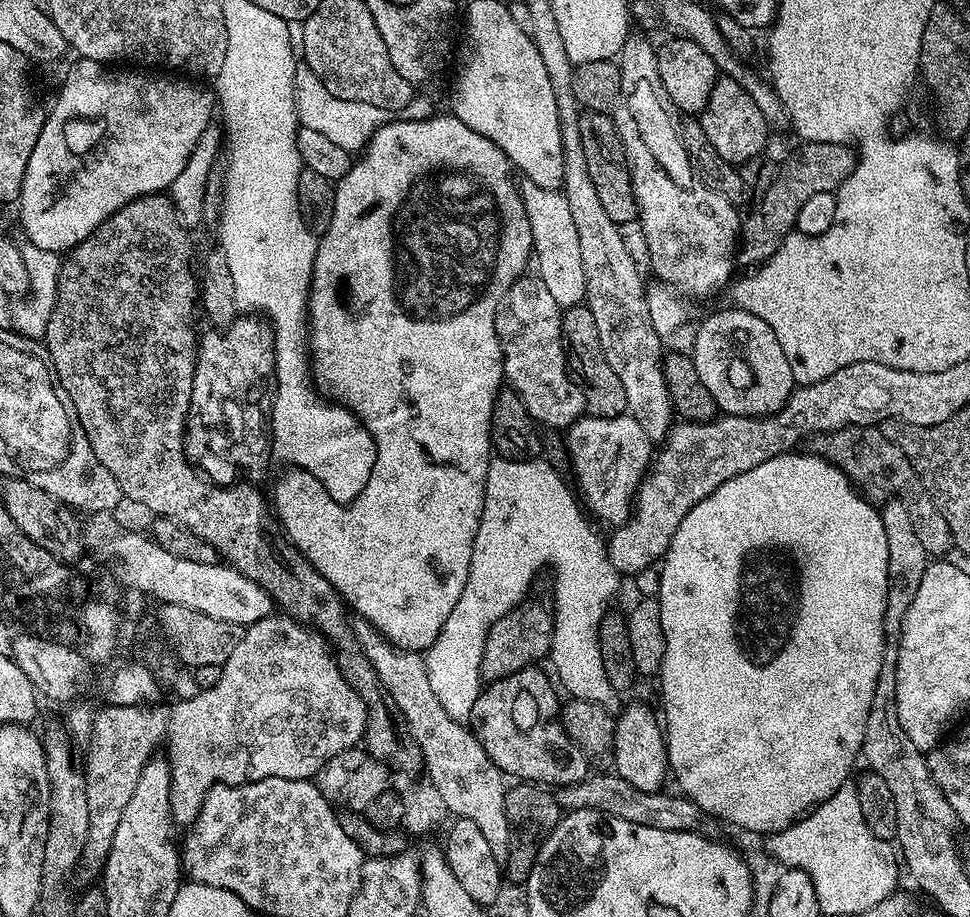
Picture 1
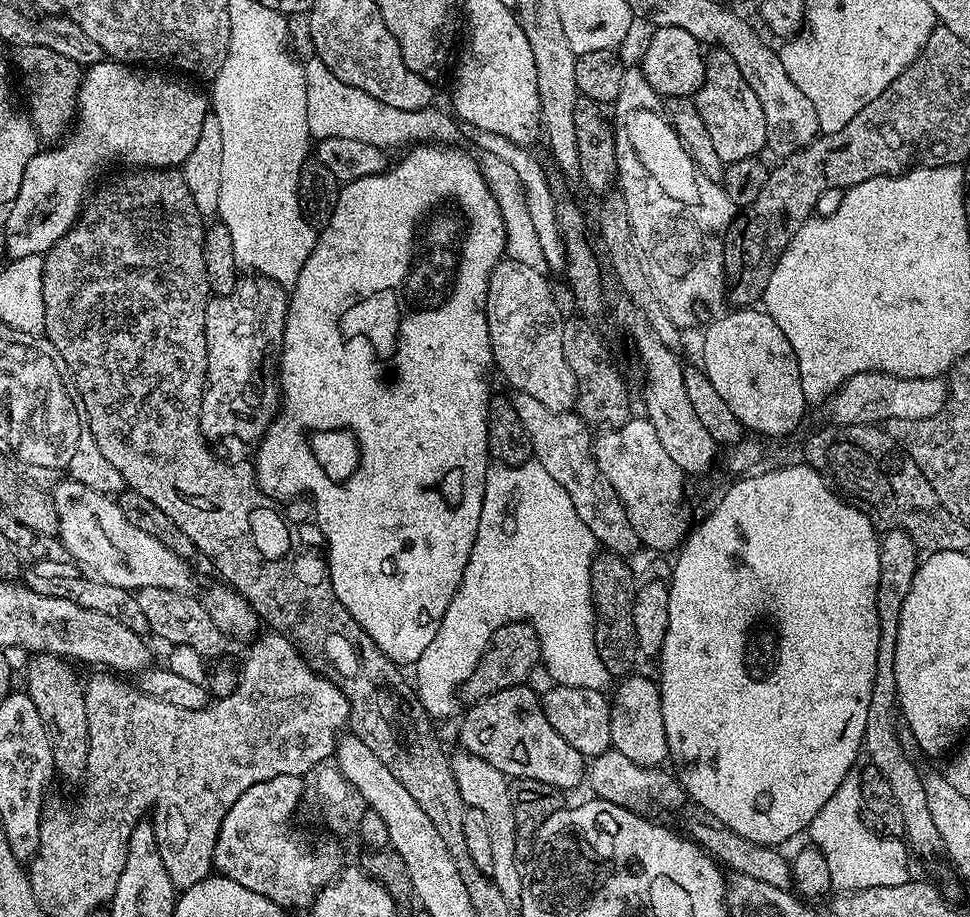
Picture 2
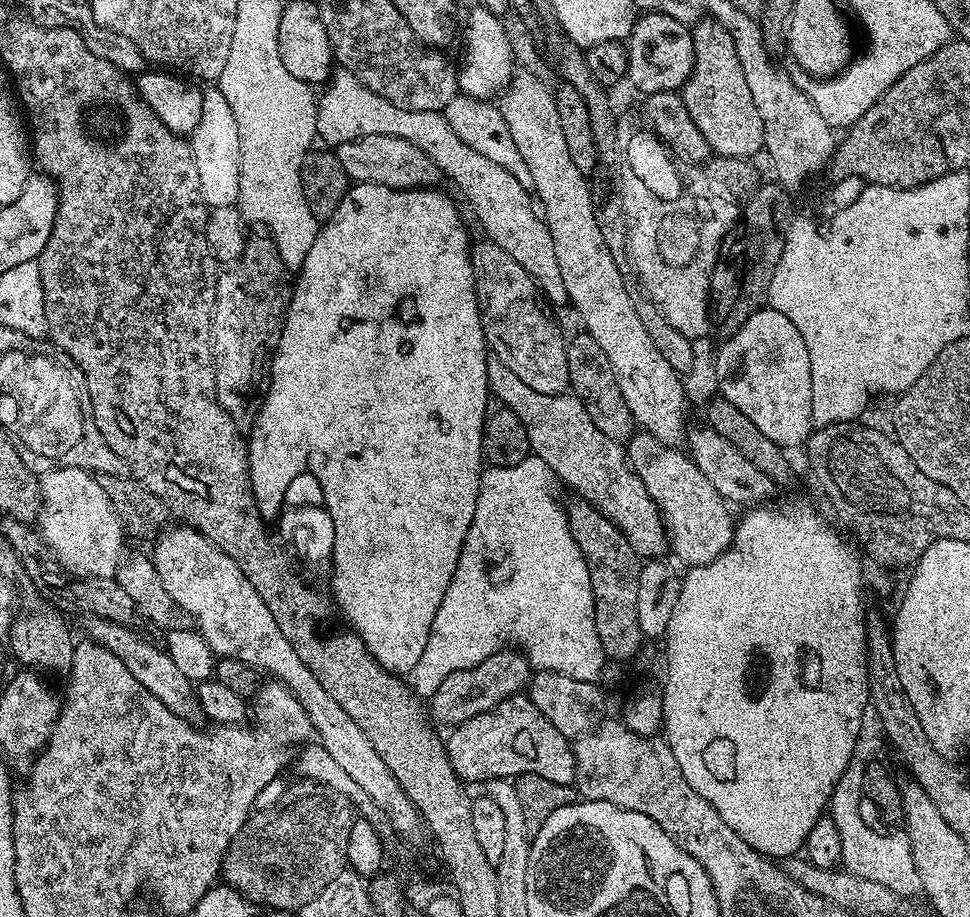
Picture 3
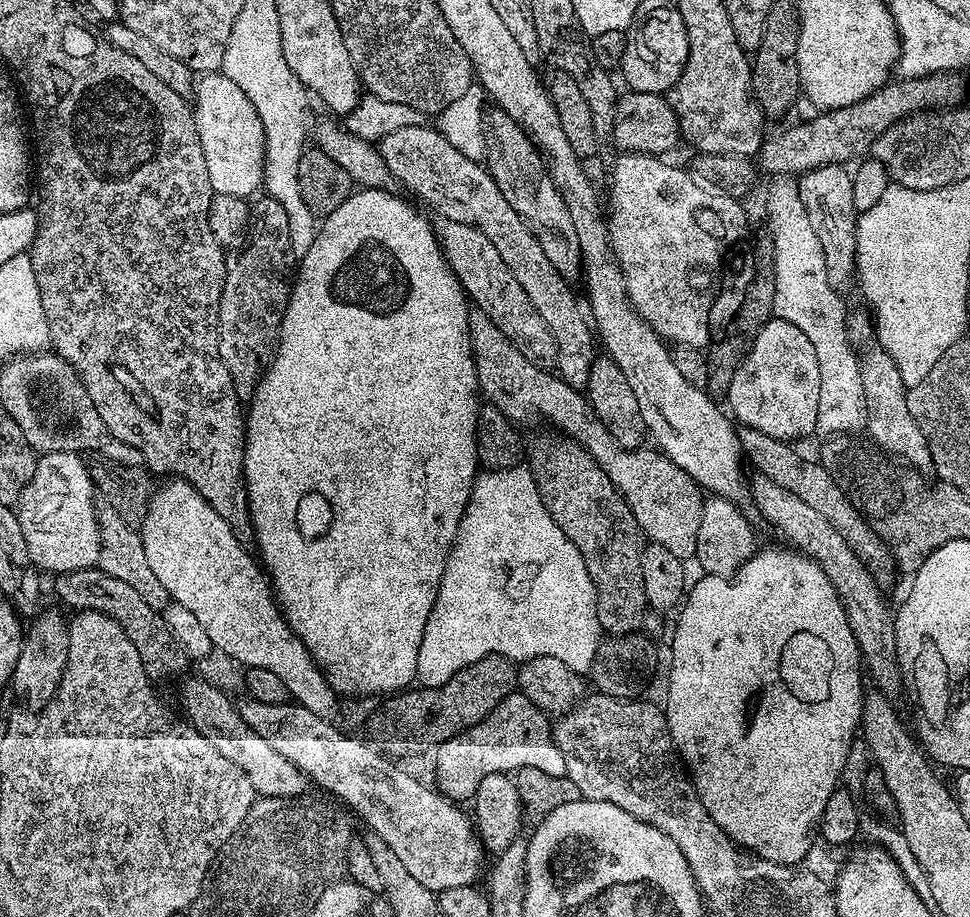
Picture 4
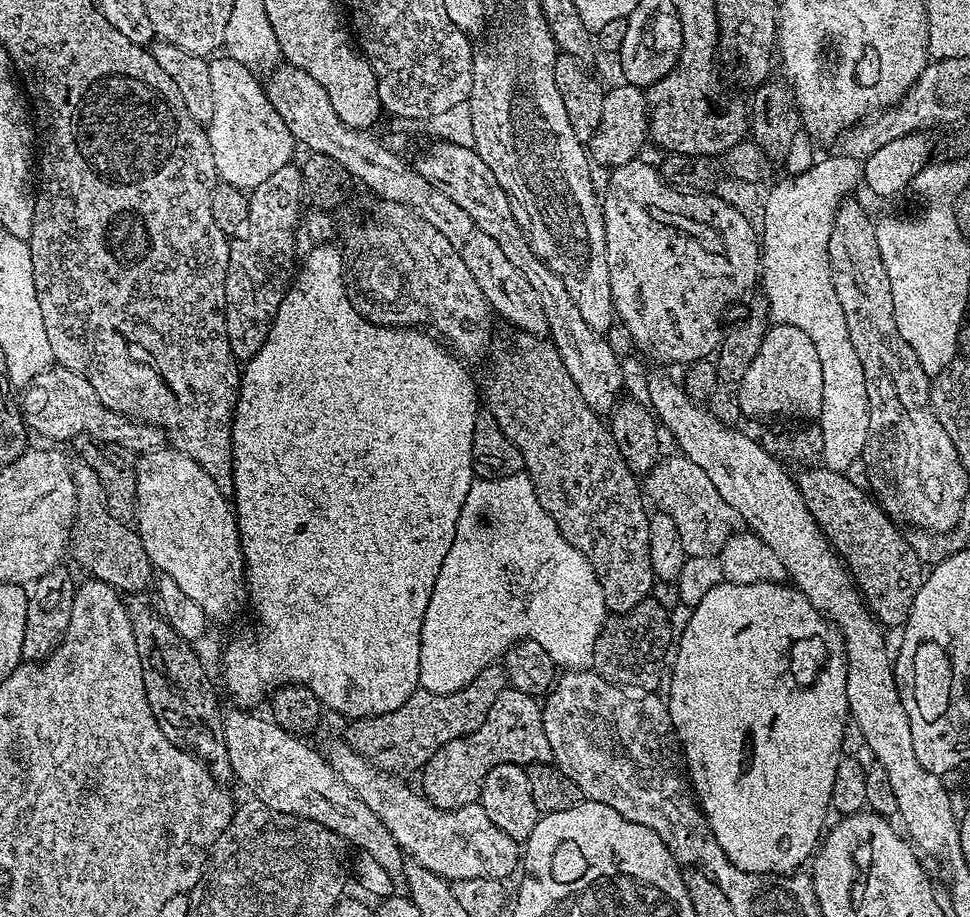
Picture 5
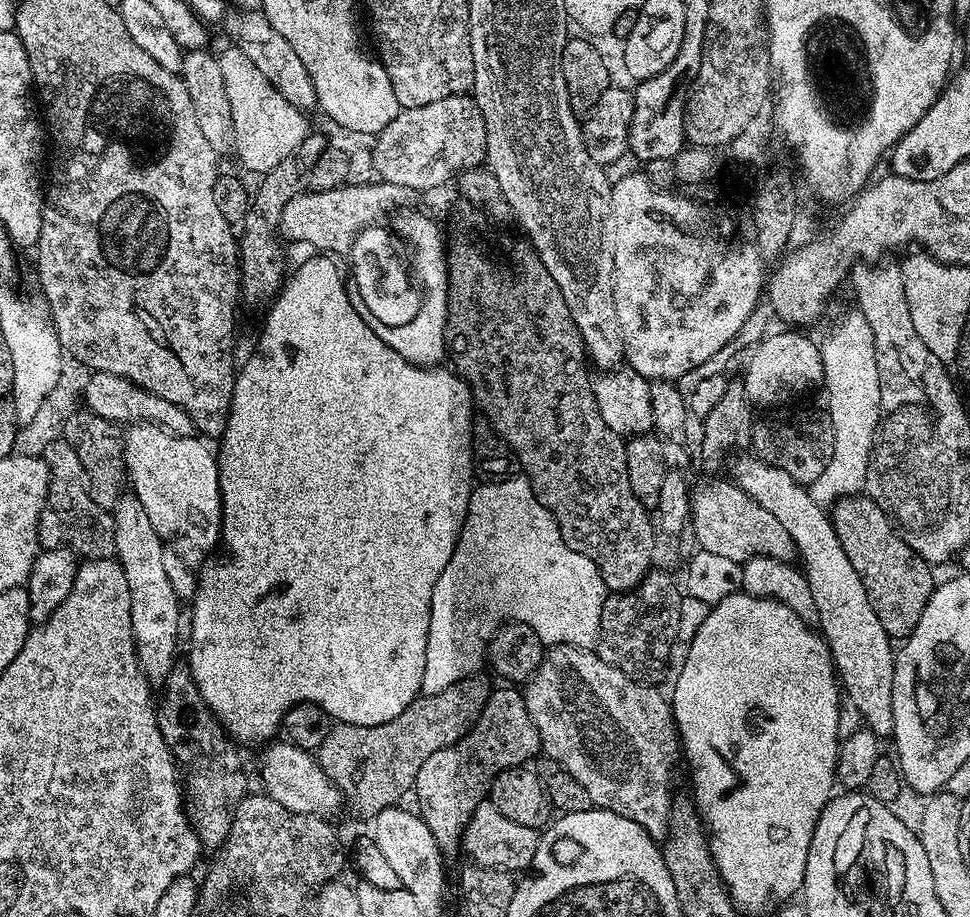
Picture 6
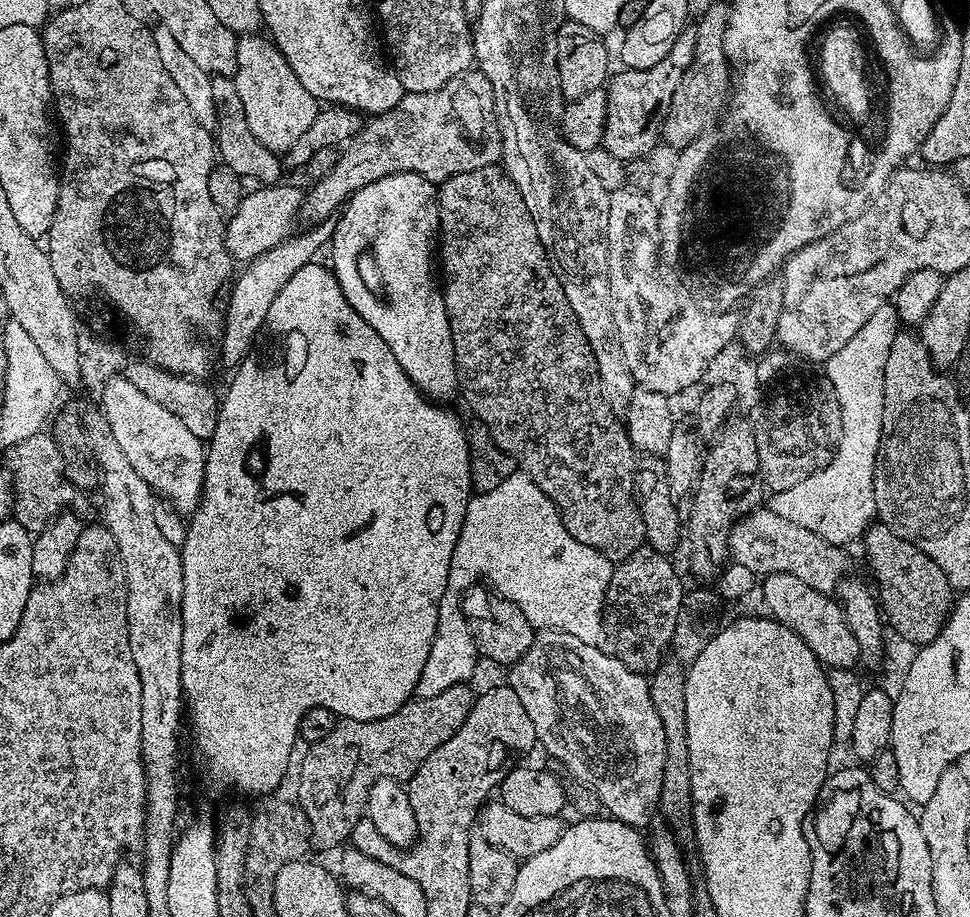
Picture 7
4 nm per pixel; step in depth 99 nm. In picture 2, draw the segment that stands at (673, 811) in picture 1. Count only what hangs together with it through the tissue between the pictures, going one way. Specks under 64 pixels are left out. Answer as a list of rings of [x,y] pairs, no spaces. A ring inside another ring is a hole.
[[[692,806],[684,814],[687,835],[721,865],[732,868],[730,870],[733,873],[758,878],[758,882],[767,882],[769,886],[786,889],[793,887],[792,865],[787,855],[780,856],[781,849],[779,847],[750,842],[750,838],[742,838],[742,834],[734,834],[734,830],[730,830],[725,824],[718,822],[718,818],[714,818],[714,814],[710,814],[705,808]]]

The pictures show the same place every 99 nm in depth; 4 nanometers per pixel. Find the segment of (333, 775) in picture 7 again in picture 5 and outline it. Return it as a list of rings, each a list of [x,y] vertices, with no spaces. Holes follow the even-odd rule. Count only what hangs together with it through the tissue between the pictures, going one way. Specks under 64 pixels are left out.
[[[499,663],[486,666],[460,692],[454,694],[434,694],[418,690],[398,710],[390,710],[390,714],[362,716],[351,721],[352,724],[342,733],[344,743],[349,744],[358,754],[362,754],[377,770],[391,770],[396,774],[404,772],[419,773],[424,763],[446,742],[454,738],[462,738],[466,734],[474,734],[486,722],[486,714],[490,714],[490,706],[494,706],[498,694],[509,687],[508,675]]]

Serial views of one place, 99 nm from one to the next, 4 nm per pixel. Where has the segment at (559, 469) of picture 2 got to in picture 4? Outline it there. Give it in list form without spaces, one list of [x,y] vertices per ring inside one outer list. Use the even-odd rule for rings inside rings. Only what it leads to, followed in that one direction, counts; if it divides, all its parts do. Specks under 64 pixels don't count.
[[[476,310],[469,315],[468,338],[480,393],[490,404],[516,418],[538,418],[544,414],[553,429],[579,442],[595,458],[596,464],[623,495],[641,533],[651,543],[665,546],[681,560],[695,555],[702,490],[689,474],[657,449],[622,448],[579,389],[570,387],[562,379],[552,380],[526,364],[516,350],[510,350],[498,326],[490,322],[486,313]]]

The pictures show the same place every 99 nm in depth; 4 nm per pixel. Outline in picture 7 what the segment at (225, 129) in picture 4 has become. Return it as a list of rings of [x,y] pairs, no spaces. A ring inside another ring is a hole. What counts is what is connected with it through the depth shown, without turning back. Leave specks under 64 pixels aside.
[[[244,34],[237,39],[234,83],[235,99],[240,101],[254,138],[258,138],[258,142],[262,142],[262,146],[271,152],[287,153],[292,144],[298,142],[299,136],[306,134],[310,122],[314,122],[318,115],[316,97],[306,90],[306,86],[302,86],[302,82],[298,82],[286,58],[271,39],[263,35]]]

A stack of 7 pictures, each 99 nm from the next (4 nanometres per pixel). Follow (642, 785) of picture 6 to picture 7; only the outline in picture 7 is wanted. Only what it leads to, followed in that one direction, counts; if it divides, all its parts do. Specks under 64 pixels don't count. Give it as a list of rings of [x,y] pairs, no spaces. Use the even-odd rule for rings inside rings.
[[[557,628],[541,631],[537,635],[536,641],[530,646],[528,653],[516,664],[511,665],[507,672],[507,687],[512,688],[514,694],[518,694],[518,699],[522,701],[522,706],[526,706],[526,714],[530,714],[530,722],[534,722],[534,734],[539,747],[541,749],[544,747],[549,752],[547,755],[551,759],[565,764],[571,779],[580,780],[585,789],[592,788],[593,794],[600,799],[601,806],[608,811],[605,813],[611,819],[620,820],[637,830],[644,830],[644,827],[647,829],[649,827],[648,815],[651,814],[652,808],[654,812],[657,807],[662,790],[662,770],[666,766],[666,730],[662,730],[662,722],[658,719],[658,710],[654,710],[654,702],[650,698],[650,690],[644,678],[626,666],[622,666],[622,662],[618,662],[618,658],[609,656],[603,647],[582,642],[582,638],[574,638],[574,634],[560,632]]]

